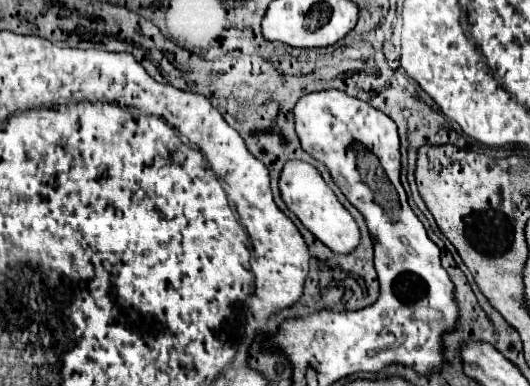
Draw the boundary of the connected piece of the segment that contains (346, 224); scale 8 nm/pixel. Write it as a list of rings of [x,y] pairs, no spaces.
[[[298,159],[286,161],[286,165],[284,165],[282,173],[280,173],[278,187],[280,187],[280,195],[282,195],[284,203],[286,203],[286,207],[330,251],[334,251],[338,255],[348,255],[360,245],[358,223],[352,219],[350,211],[338,201],[338,197],[334,195],[334,191],[328,187],[328,183],[324,181],[324,177],[320,175],[320,171],[314,165],[298,161]]]

